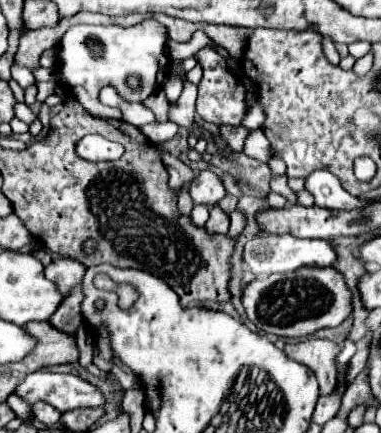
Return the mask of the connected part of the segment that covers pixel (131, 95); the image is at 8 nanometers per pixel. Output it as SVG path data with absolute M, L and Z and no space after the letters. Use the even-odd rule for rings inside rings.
M143 20L141 24L131 28L75 24L61 38L61 84L73 92L73 96L89 114L99 118L121 118L119 108L101 106L101 102L97 100L99 90L103 86L113 86L129 102L147 100L155 90L161 88L165 76L169 74L171 60L165 52L165 42L167 28L157 20ZM131 74L141 78L141 88L123 88L123 82L127 82Z

